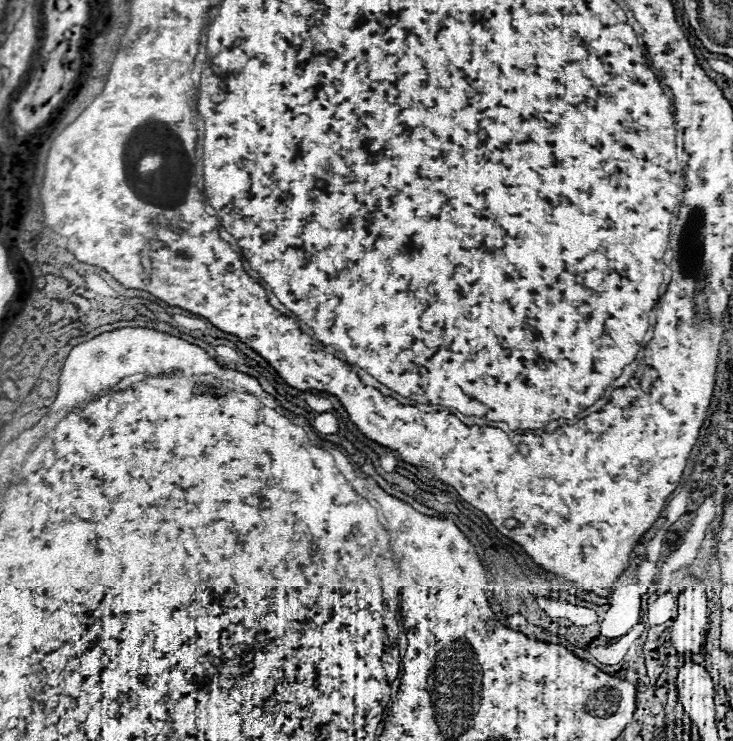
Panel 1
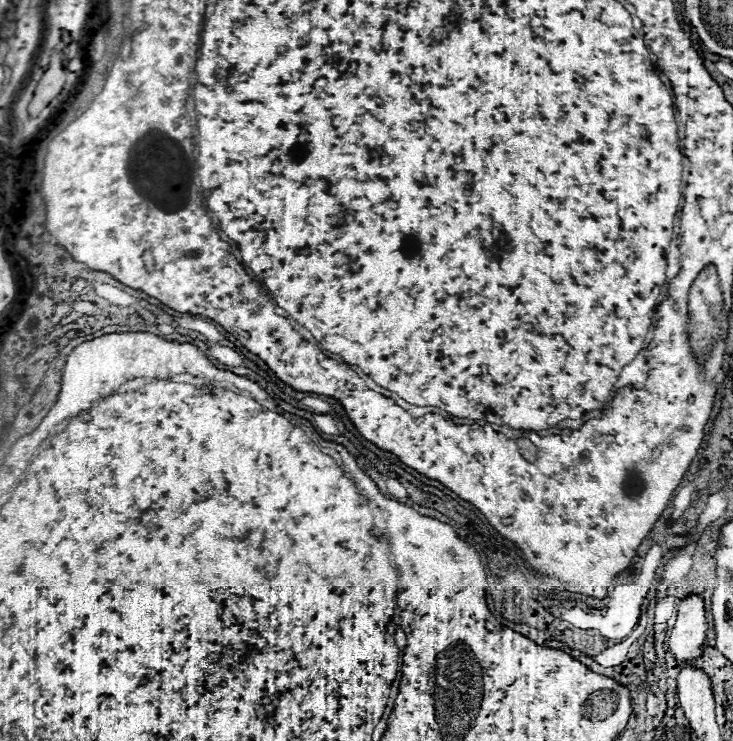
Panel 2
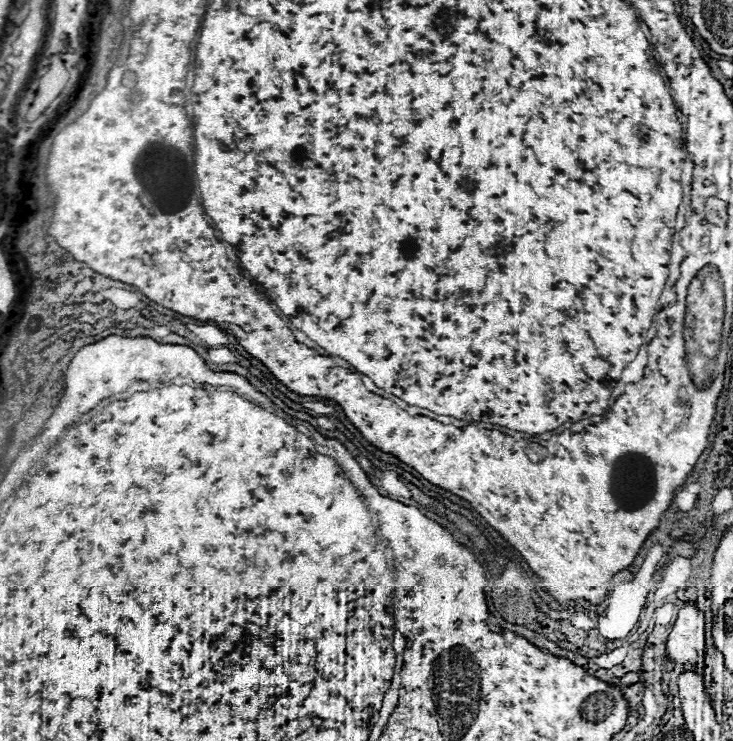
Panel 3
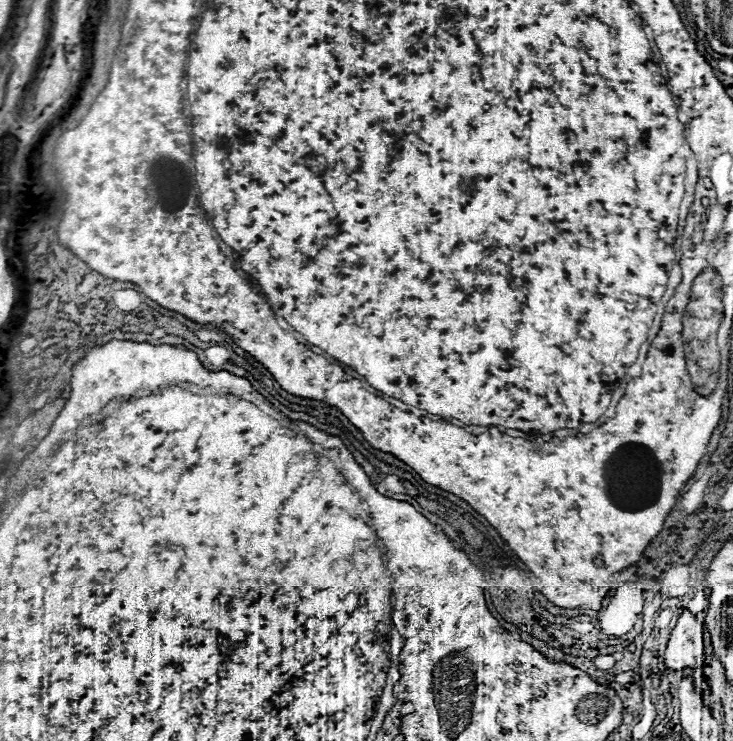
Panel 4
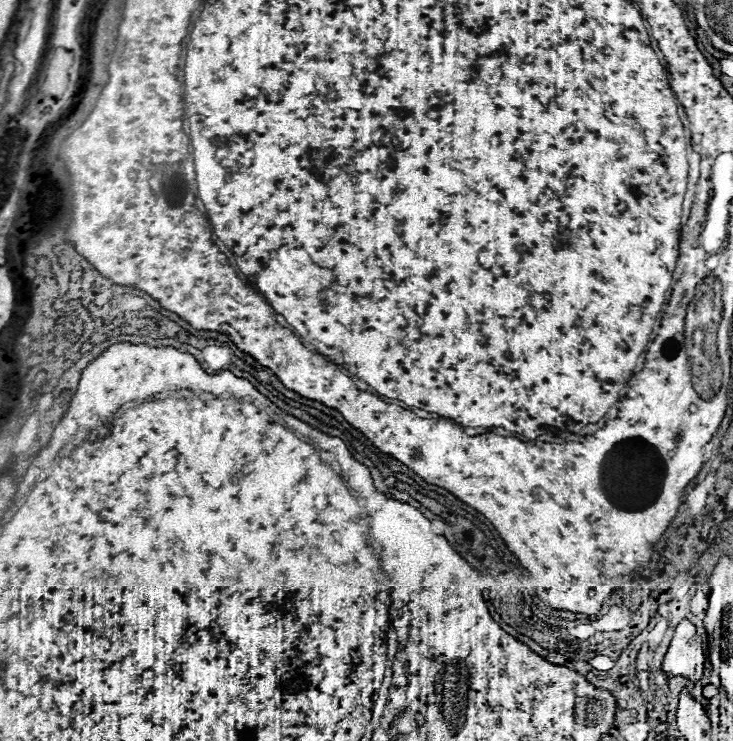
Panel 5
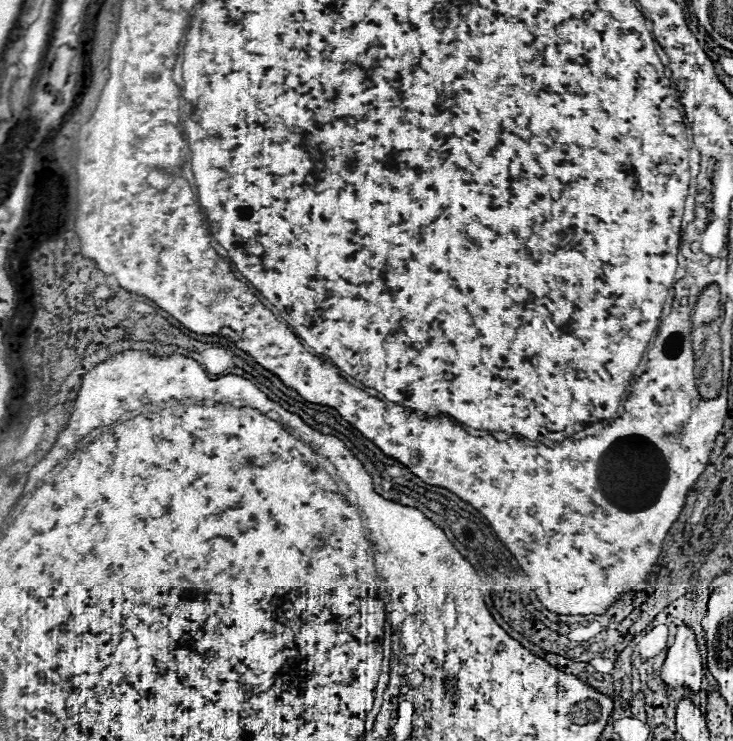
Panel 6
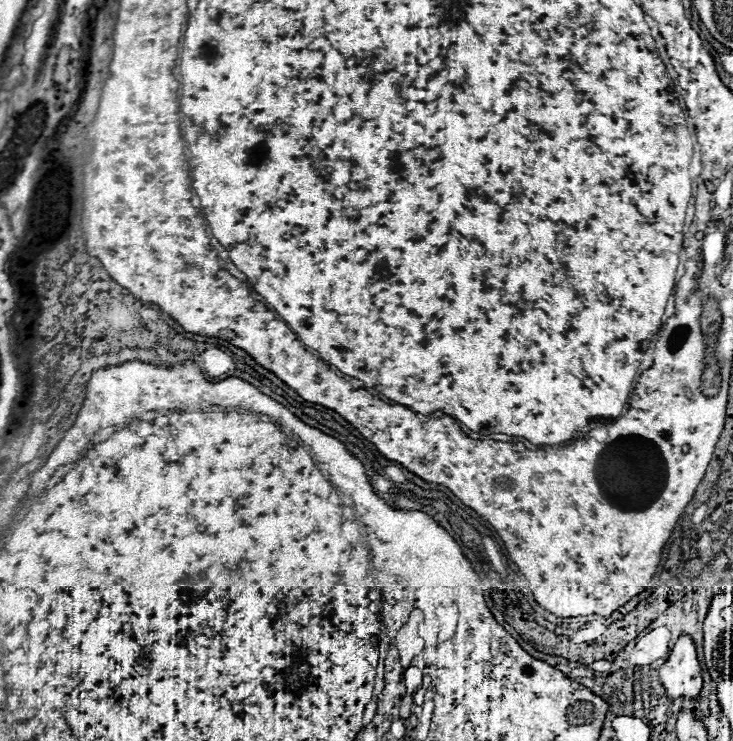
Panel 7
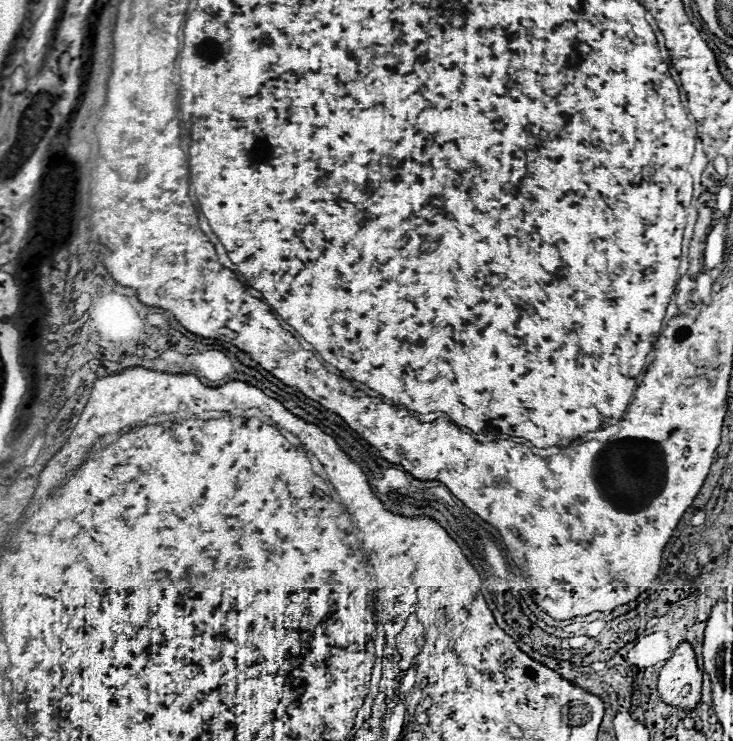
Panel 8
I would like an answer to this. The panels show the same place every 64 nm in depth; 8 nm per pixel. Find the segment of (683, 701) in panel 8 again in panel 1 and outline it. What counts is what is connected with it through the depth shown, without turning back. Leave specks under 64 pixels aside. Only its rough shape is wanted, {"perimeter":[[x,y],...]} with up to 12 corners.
{"perimeter":[[696,580],[678,598],[672,628],[678,654],[698,654],[708,632],[708,600]]}

